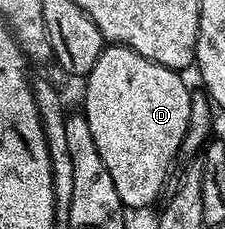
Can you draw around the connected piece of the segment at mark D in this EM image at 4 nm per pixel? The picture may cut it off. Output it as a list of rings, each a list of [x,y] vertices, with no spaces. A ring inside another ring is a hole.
[[[114,44],[104,45],[101,56],[97,56],[97,64],[93,64],[93,68],[85,75],[87,82],[87,91],[83,94],[83,105],[81,111],[87,118],[89,129],[93,134],[93,141],[97,144],[97,151],[101,154],[105,167],[109,170],[109,175],[113,178],[114,187],[117,188],[117,195],[123,201],[125,207],[133,209],[141,209],[150,207],[154,198],[163,190],[163,185],[167,182],[167,173],[173,169],[173,163],[178,156],[178,150],[181,148],[182,138],[185,136],[186,126],[189,124],[190,98],[192,91],[183,83],[184,75],[182,73],[165,68],[161,64],[157,64],[153,60],[149,60],[145,56],[141,56],[137,52],[133,52],[128,46],[117,46]]]

